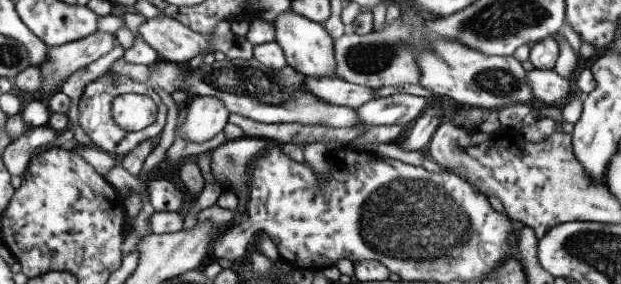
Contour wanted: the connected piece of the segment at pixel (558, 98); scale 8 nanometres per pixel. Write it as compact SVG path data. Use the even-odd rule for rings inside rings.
M554 69L529 71L528 83L539 100L559 107L568 101L575 87L572 81L559 76Z

